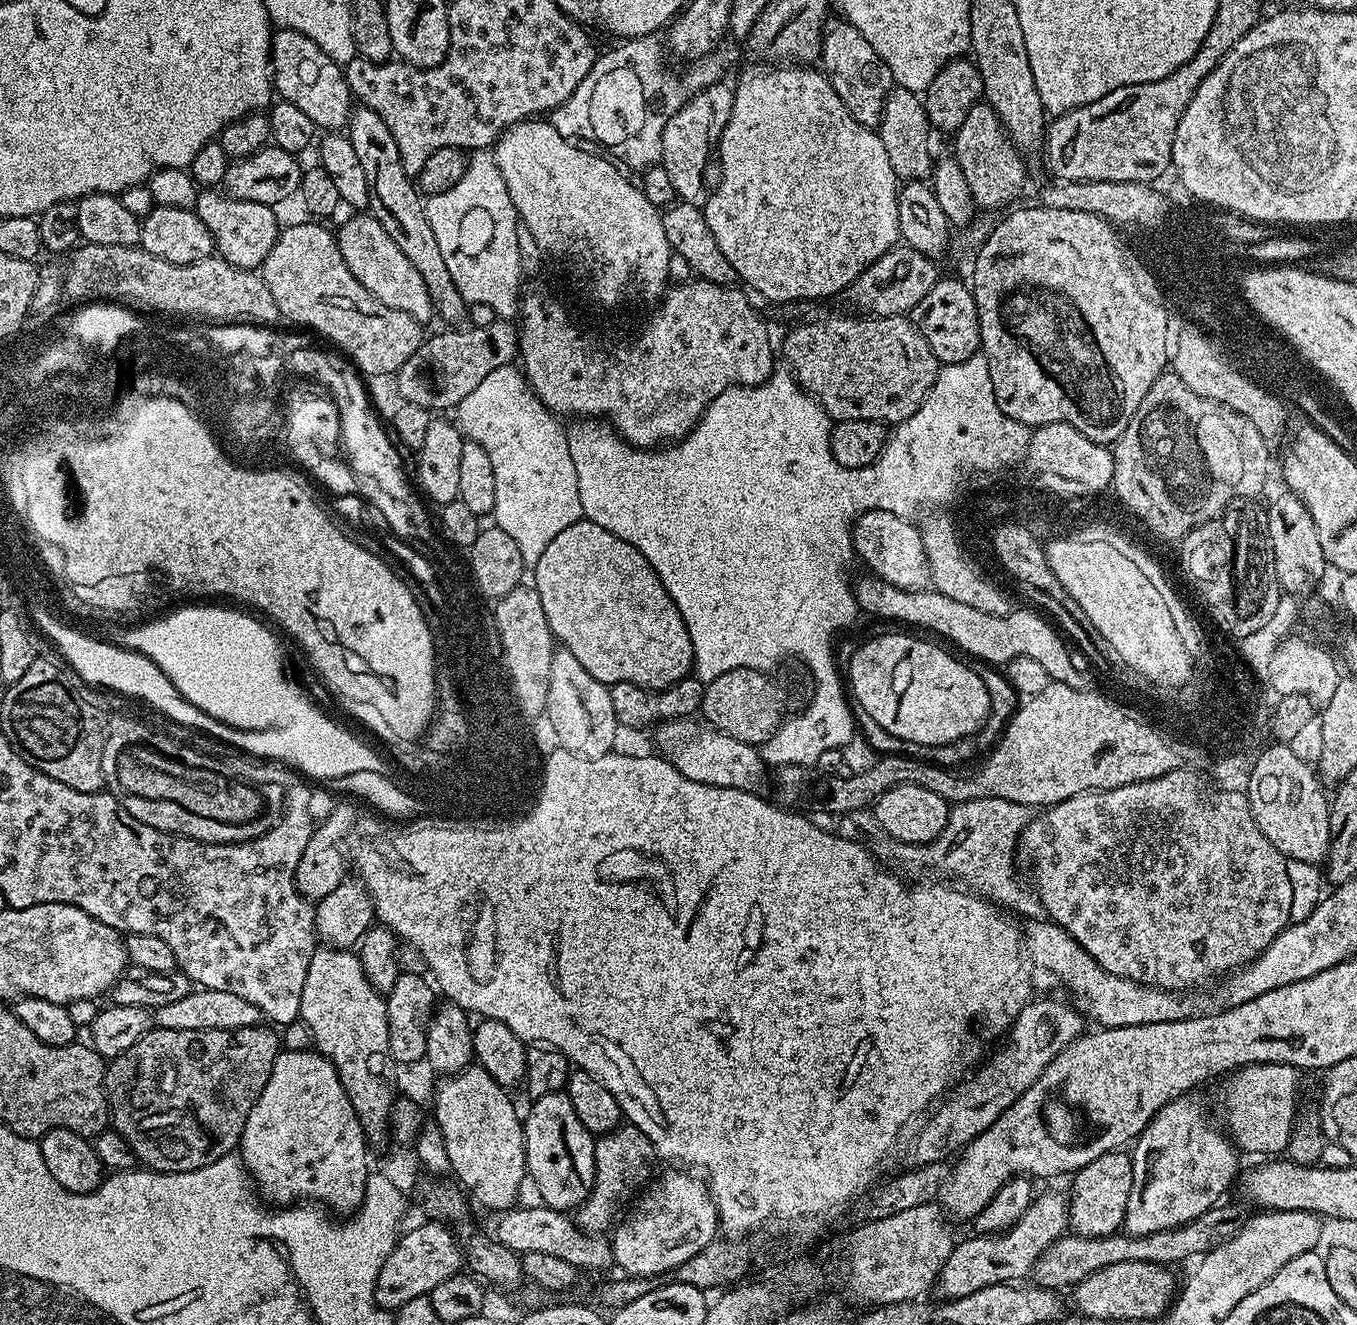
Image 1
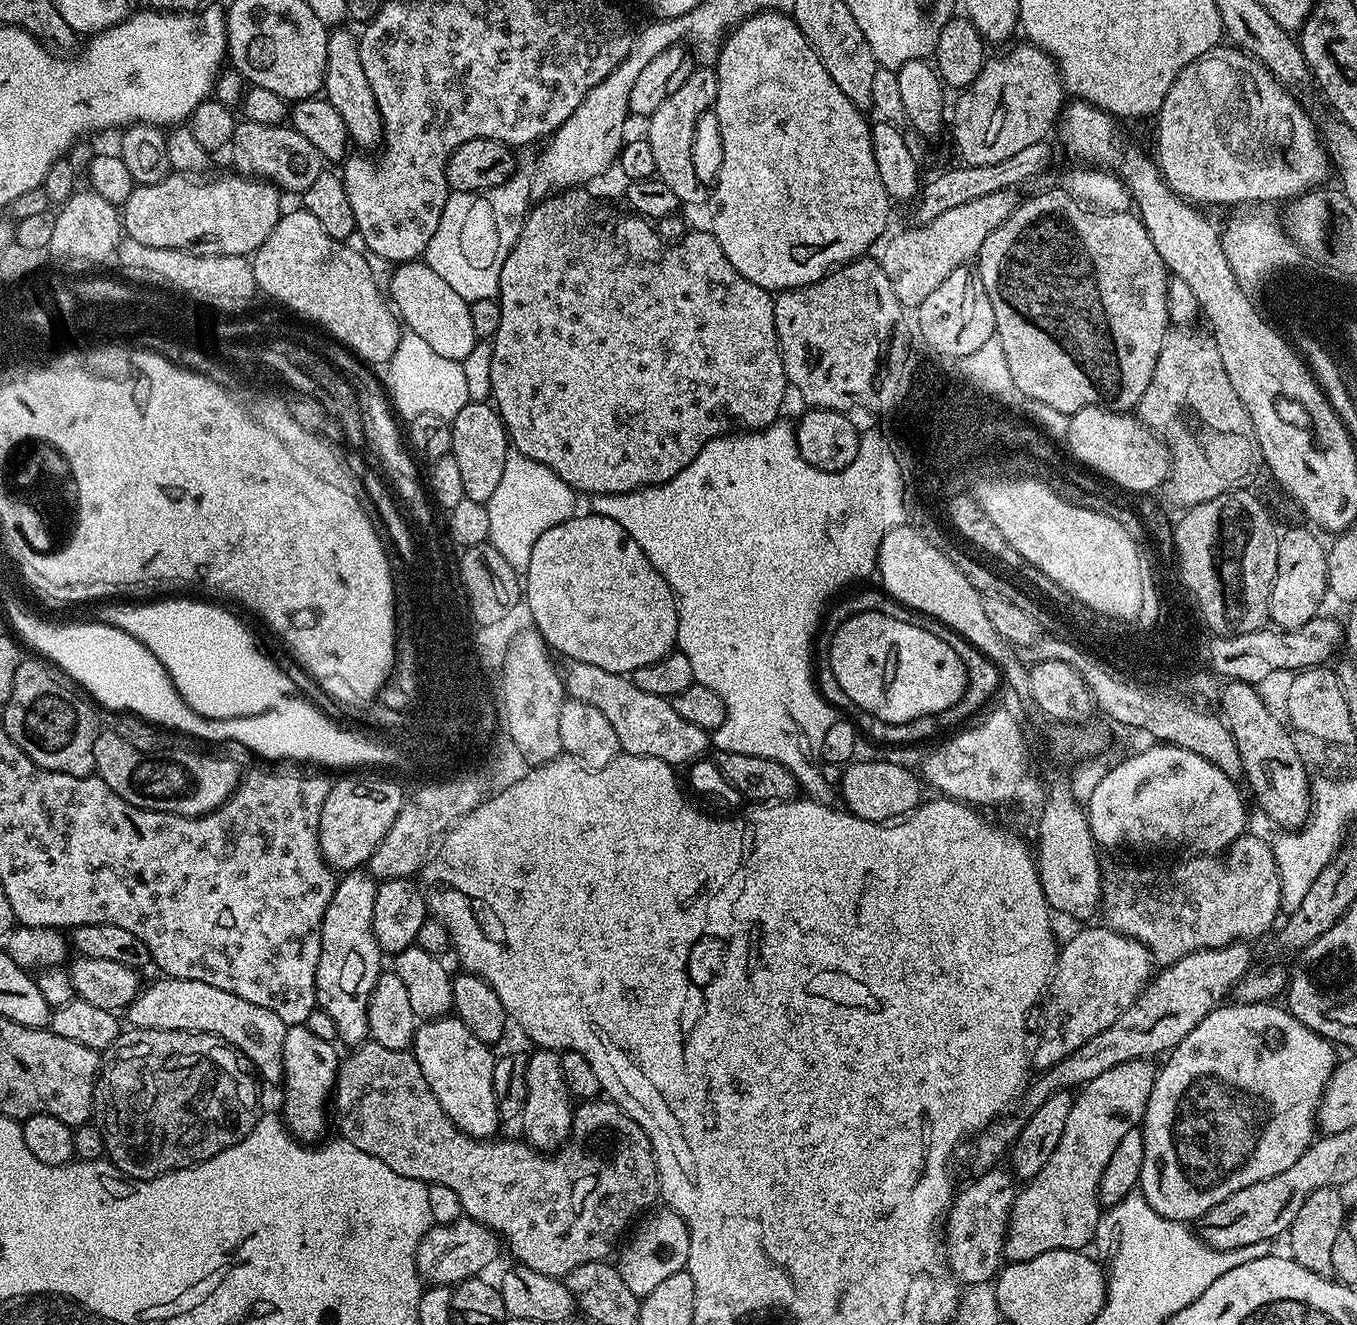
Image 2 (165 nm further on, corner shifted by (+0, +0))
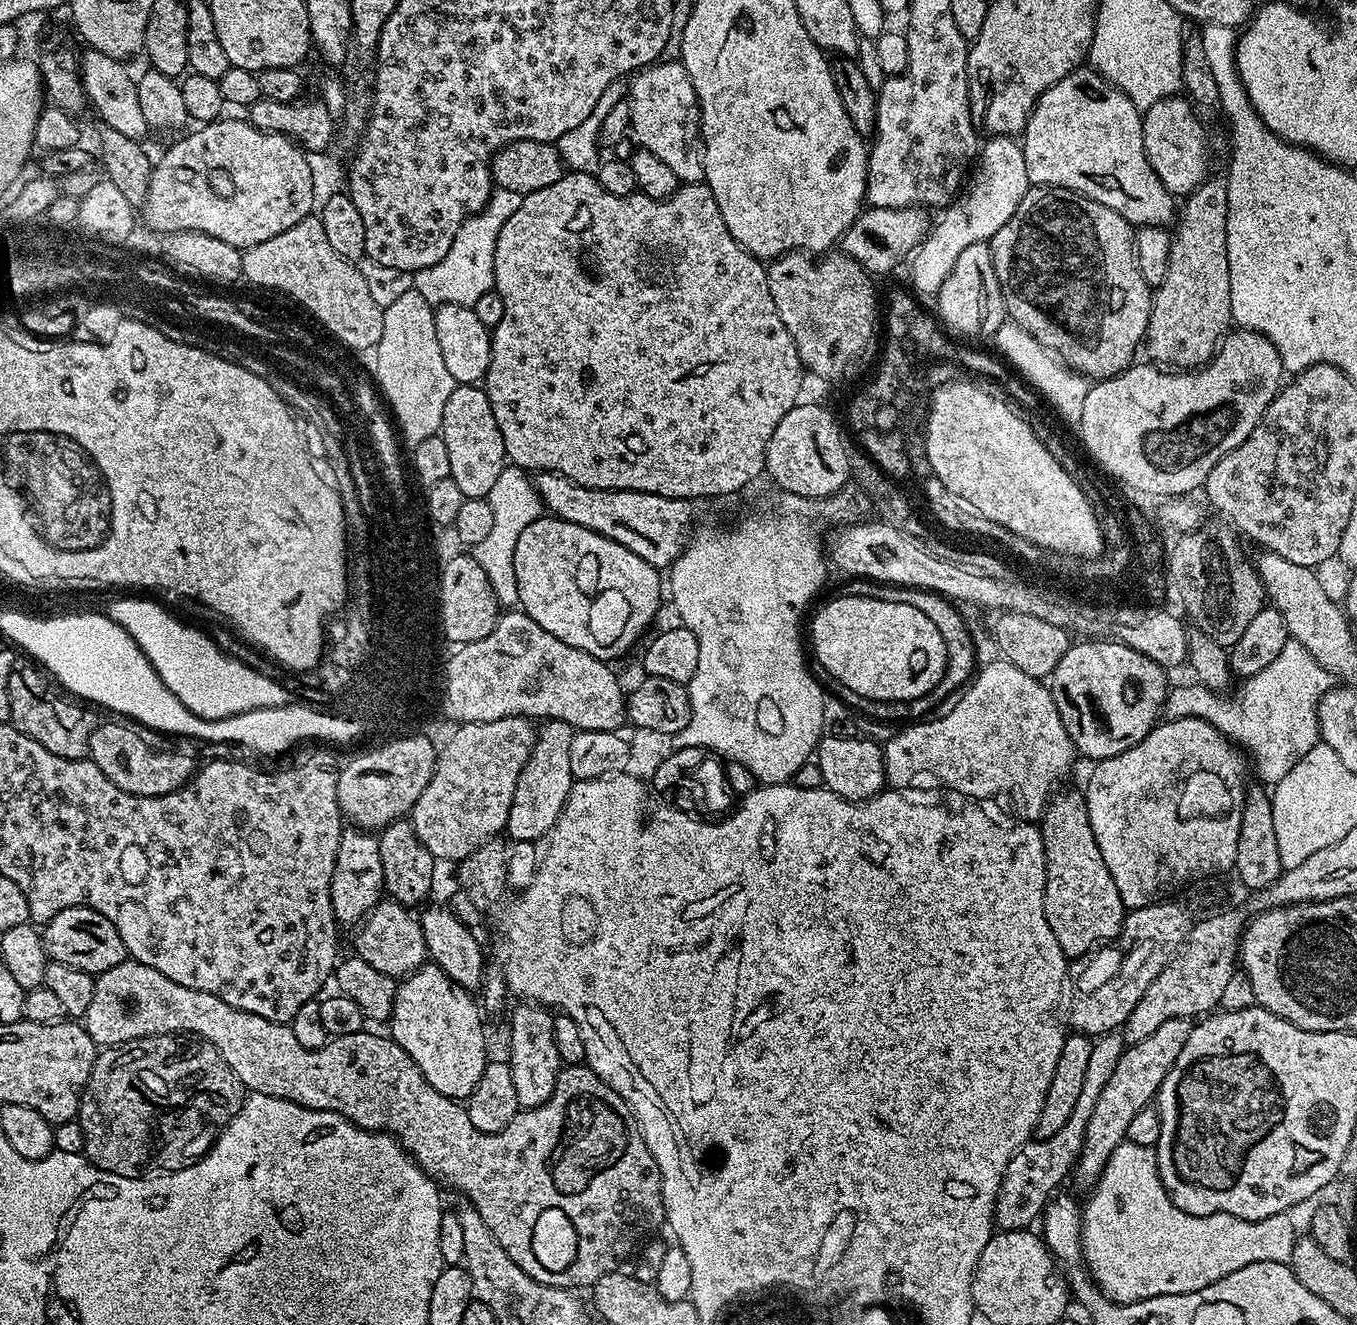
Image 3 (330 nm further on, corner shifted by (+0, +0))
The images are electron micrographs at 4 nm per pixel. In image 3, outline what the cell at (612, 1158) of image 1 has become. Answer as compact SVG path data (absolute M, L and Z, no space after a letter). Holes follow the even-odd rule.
M131 958L95 977L90 994L90 1004L86 1006L86 1014L82 1017L82 1023L97 1046L128 1046L133 1042L143 1041L140 1040L143 1036L145 1038L169 1034L198 1036L201 1040L210 1042L216 1047L218 1054L222 1054L226 1066L230 1066L230 1070L234 1070L234 1074L249 1093L257 1092L258 1094L266 1094L270 1098L282 1098L286 1102L294 1102L298 1106L306 1106L310 1110L337 1112L345 1116L347 1120L351 1120L353 1124L358 1125L359 1128L365 1128L367 1132L387 1132L389 1136L396 1137L401 1146L408 1151L408 1155L415 1160L429 1178L441 1185L449 1184L454 1191L464 1195L463 1199L467 1203L476 1207L478 1214L486 1222L486 1226L490 1226L490 1234L494 1234L498 1246L502 1246L502 1250L506 1250L506 1254L510 1254L513 1262L523 1272L530 1274L530 1278L534 1278L534 1282L542 1282L546 1286L569 1290L584 1287L587 1289L596 1284L598 1278L617 1271L623 1265L620 1263L631 1254L632 1247L636 1243L639 1245L645 1237L652 1234L647 1234L647 1232L652 1232L659 1224L665 1223L664 1191L660 1181L660 1171L655 1158L652 1157L646 1146L644 1135L640 1133L638 1122L632 1111L628 1109L628 1103L606 1082L602 1082L602 1078L598 1078L598 1074L594 1074L594 1070L589 1068L587 1063L561 1067L554 1086L554 1094L550 1094L550 1098L546 1102L542 1102L542 1106L523 1109L514 1118L514 1122L510 1122L510 1126L506 1126L501 1132L479 1132L474 1126L474 1122L470 1122L467 1107L461 1101L451 1100L450 1097L434 1090L434 1086L430 1086L430 1082L426 1082L422 1070L418 1070L414 1058L410 1058L410 1054L406 1054L406 1050L402 1050L402 1046L398 1046L398 1042L393 1040L391 1035L375 1036L371 1030L365 1030L345 1036L333 1036L328 1043L320 1048L307 1048L302 1046L302 1042L298 1042L298 1038L294 1038L289 1025L270 1022L258 1014L238 1010L234 1006L222 1002L222 998L214 998L214 994L206 994L202 990L194 990L190 986L178 986L178 982L166 978L166 974L158 974L158 970L140 964Z

